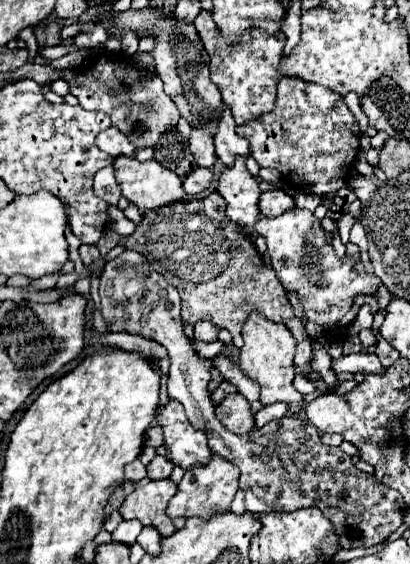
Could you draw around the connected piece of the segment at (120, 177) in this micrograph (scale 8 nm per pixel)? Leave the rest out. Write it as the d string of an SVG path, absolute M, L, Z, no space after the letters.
M116 158L112 166L114 166L114 172L116 172L116 180L120 184L122 196L130 204L134 204L140 210L140 214L146 214L150 210L158 212L164 206L170 206L170 204L186 200L186 192L182 188L182 178L176 176L172 170L164 168L162 164L154 162L154 160L138 162L136 158Z

